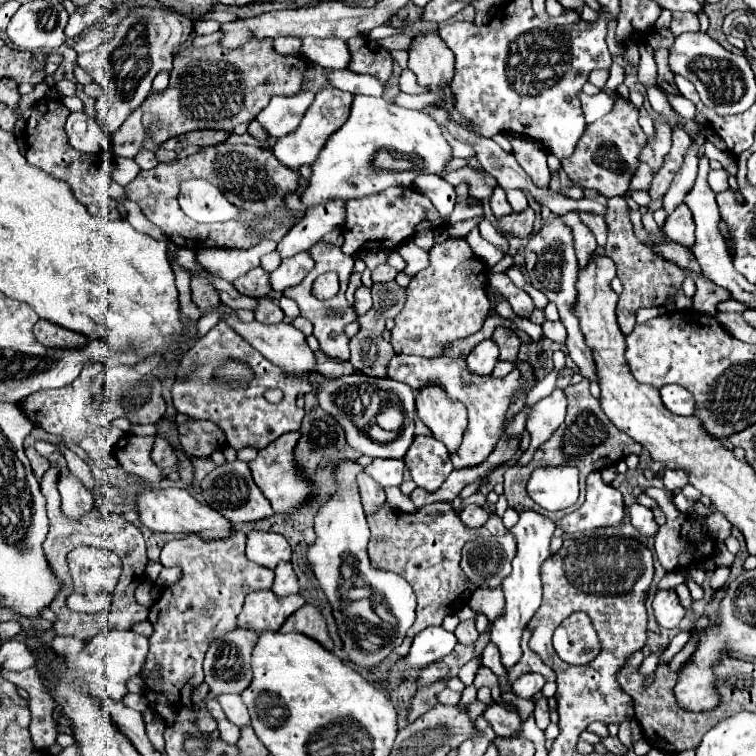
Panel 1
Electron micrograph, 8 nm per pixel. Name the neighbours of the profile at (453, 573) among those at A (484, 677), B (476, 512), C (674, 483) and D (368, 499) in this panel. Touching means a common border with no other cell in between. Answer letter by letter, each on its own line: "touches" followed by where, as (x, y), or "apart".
A: apart
B: touches (475, 528)
C: apart
D: touches (377, 508)

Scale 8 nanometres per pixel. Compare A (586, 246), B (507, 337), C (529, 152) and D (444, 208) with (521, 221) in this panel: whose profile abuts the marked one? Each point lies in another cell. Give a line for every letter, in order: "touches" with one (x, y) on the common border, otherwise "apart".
A: apart
B: apart
C: apart
D: apart

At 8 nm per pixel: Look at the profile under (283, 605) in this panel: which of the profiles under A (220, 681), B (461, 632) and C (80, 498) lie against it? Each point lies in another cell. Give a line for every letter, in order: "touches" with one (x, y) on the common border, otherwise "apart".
A: touches (249, 629)
B: apart
C: apart

